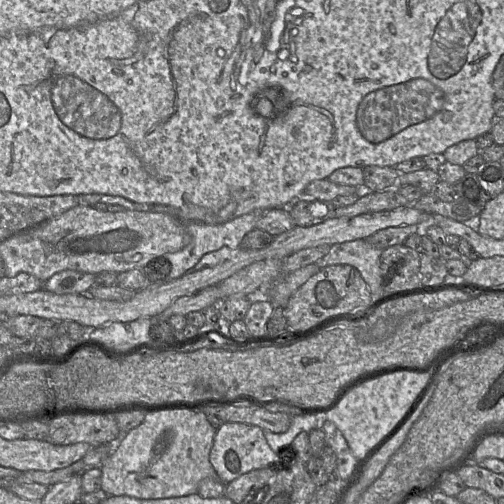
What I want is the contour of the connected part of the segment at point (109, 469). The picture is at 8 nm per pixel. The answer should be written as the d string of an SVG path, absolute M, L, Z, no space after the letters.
M188 409L146 413L144 421L128 433L122 434L113 451L104 461L101 489L108 496L130 496L139 499L164 499L198 493L199 483L205 478L217 478L210 462L215 428L202 411Z

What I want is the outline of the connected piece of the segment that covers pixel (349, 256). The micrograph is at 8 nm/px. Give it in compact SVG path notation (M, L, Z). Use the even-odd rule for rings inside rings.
M365 239L347 241L332 245L328 253L316 264L320 269L338 264L354 267L360 272L374 299L384 293L380 268L382 251L370 245Z

